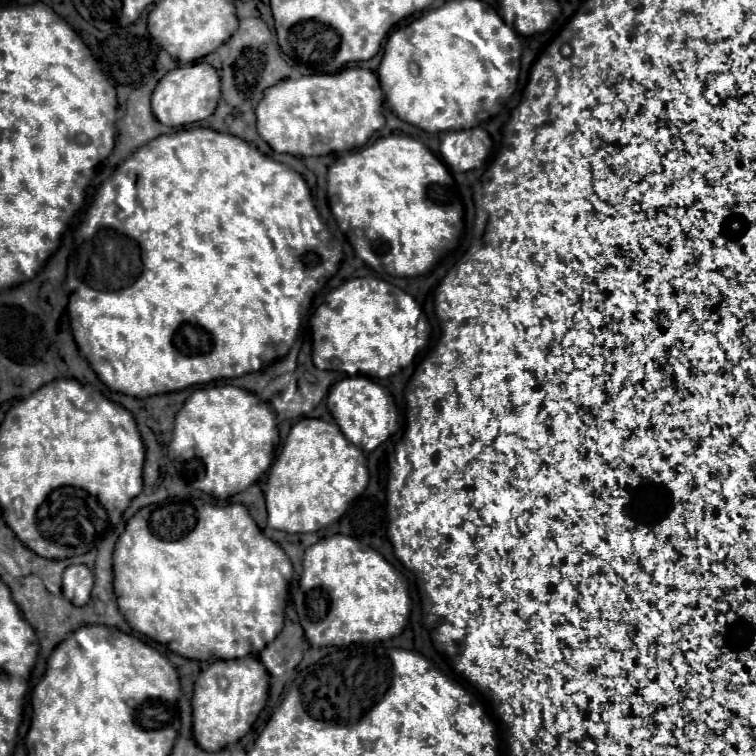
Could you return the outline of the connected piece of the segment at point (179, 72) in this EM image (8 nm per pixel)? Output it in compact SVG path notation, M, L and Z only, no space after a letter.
M196 62L192 66L182 66L170 70L152 92L152 112L166 126L184 126L208 118L220 98L220 76L214 66L206 62Z

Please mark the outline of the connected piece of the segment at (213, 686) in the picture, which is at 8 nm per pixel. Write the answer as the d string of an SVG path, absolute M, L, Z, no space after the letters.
M254 656L238 660L212 662L194 682L192 714L194 714L194 738L206 752L218 752L228 744L238 742L250 726L256 722L260 710L268 698L268 672Z

